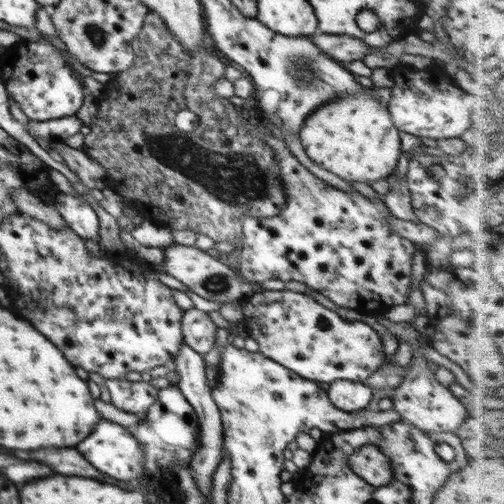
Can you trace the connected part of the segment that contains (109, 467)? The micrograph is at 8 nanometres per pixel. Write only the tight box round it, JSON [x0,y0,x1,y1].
[76,419,145,482]

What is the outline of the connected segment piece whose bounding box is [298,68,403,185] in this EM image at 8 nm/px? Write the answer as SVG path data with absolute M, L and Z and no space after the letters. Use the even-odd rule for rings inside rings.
M375 68L370 75L373 86L365 87L362 96L338 98L318 108L306 118L298 137L305 153L318 166L340 176L348 183L360 182L370 185L377 180L386 180L397 168L402 150L402 138L394 124L390 111L378 98L378 90L394 87L394 80L385 68Z

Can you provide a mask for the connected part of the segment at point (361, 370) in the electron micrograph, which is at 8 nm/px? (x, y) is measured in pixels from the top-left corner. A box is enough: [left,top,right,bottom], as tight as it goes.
[243,289,386,383]

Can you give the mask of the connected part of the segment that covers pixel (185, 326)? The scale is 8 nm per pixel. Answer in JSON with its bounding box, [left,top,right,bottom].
[181,307,218,355]

